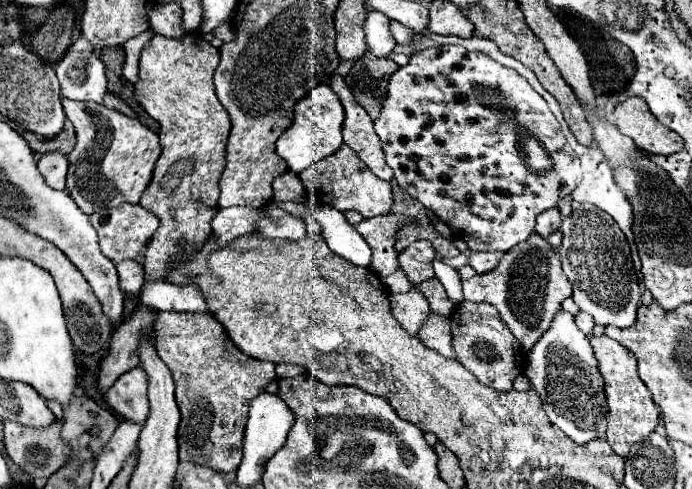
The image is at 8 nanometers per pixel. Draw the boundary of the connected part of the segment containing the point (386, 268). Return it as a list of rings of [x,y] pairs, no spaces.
[[[379,215],[373,219],[363,219],[355,229],[363,235],[363,239],[373,249],[373,265],[371,269],[379,277],[387,277],[399,269],[397,251],[395,251],[395,233],[399,225],[405,221],[403,215]]]

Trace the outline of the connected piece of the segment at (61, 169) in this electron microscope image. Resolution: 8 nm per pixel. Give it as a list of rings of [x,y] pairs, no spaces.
[[[45,153],[37,163],[43,179],[49,187],[65,191],[65,177],[67,177],[67,157],[61,153]]]

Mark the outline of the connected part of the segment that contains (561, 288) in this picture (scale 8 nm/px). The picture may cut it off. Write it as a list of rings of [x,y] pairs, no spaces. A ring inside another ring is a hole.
[[[537,233],[509,249],[493,271],[463,281],[463,299],[475,303],[485,301],[497,307],[501,319],[507,321],[525,351],[533,349],[535,341],[539,341],[539,337],[549,329],[555,313],[559,313],[561,301],[571,295],[571,283],[561,269],[559,255],[551,249],[547,239]]]

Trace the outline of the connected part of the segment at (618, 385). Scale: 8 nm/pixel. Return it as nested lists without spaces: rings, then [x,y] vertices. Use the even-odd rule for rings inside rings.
[[[607,335],[591,337],[591,347],[595,351],[595,357],[599,359],[599,369],[605,377],[605,395],[609,405],[607,415],[607,443],[613,447],[613,451],[619,457],[627,457],[633,443],[645,439],[651,435],[659,423],[659,411],[651,399],[651,391],[645,387],[645,383],[637,375],[637,359],[631,351],[627,351],[617,341],[609,339]]]

